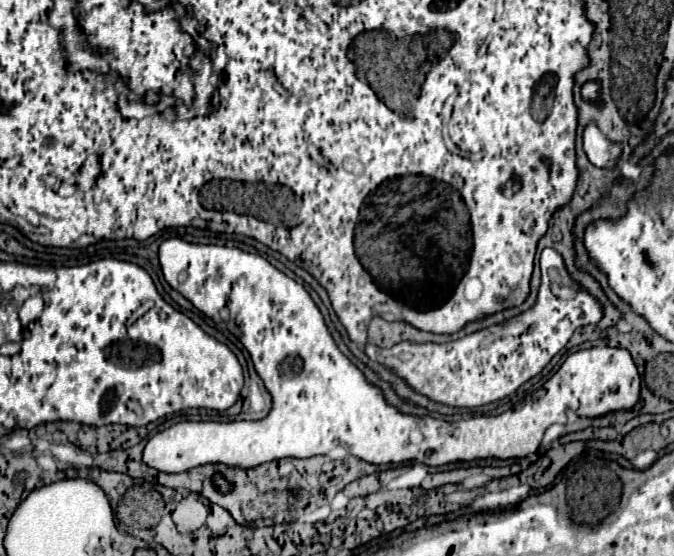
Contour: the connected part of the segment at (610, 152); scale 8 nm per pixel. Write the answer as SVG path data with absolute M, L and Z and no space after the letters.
M588 123L582 133L582 147L586 157L596 167L614 167L622 149L620 143L608 141L596 123Z

